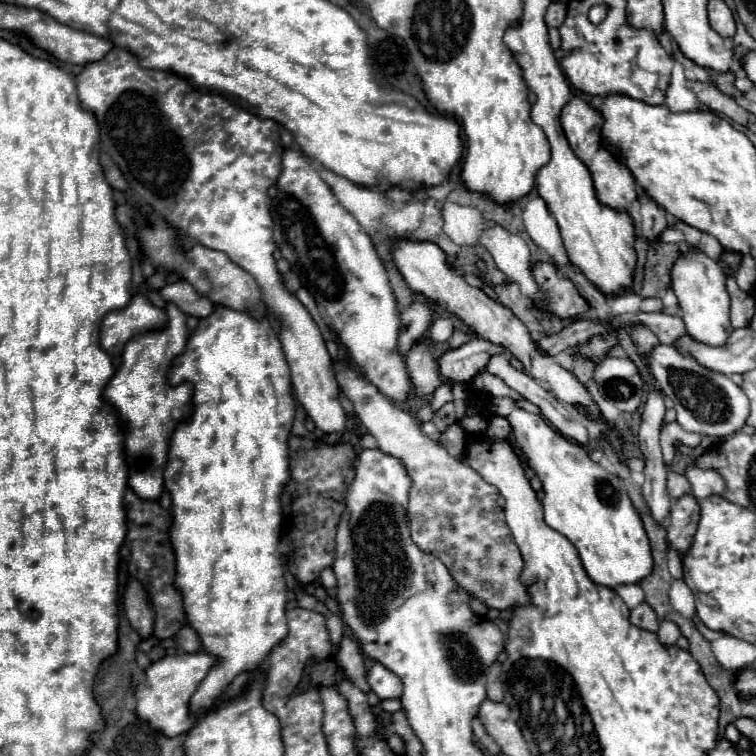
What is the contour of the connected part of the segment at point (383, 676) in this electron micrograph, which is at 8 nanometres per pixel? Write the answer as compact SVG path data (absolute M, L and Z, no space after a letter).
M375 662L369 672L367 672L367 682L371 686L371 690L381 698L381 700L389 700L389 698L401 698L403 694L403 682L397 674L393 674L391 670L387 670L383 664Z

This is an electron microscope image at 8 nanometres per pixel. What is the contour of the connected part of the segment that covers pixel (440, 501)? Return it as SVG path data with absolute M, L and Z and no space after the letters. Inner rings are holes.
M337 360L333 362L333 368L341 390L355 406L355 414L369 434L377 438L379 450L399 458L413 480L407 506L413 542L421 550L441 558L455 582L471 596L483 600L489 608L505 610L527 604L527 590L519 582L523 558L511 538L511 530L507 530L503 496L499 490L489 482L483 482L473 468L455 460L439 442L429 440L409 412L395 408L359 372L349 370Z

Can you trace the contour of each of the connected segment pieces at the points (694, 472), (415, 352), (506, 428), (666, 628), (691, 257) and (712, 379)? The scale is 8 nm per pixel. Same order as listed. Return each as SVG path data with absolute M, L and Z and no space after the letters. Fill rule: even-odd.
M695 464L687 466L685 478L691 484L691 496L703 500L711 494L721 494L725 490L723 478L715 470L699 470Z
M417 344L407 356L407 372L417 398L429 398L441 384L437 362L429 352L429 346Z
M493 416L489 420L489 426L487 426L487 440L489 442L501 442L501 440L507 440L509 436L511 436L509 422L501 416Z
M665 620L665 622L661 622L661 628L659 628L657 636L659 636L659 642L663 646L673 646L677 642L677 638L679 638L679 628L673 622Z
M701 250L683 254L673 270L671 270L671 288L675 296L679 298L681 306L681 318L687 326L687 332L697 340L707 346L725 346L729 334L733 332L733 326L729 322L729 294L725 288L725 272L723 268L707 258Z
M663 344L653 350L653 356L649 358L649 368L655 380L661 382L659 386L663 394L673 400L673 406L677 410L677 422L685 430L713 438L731 438L745 426L749 418L749 398L729 376L707 370L699 366L695 358L679 354L675 346Z

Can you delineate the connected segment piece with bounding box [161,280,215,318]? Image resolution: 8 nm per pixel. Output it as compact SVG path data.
M185 280L167 284L165 288L161 288L161 298L165 302L175 302L175 306L179 306L179 310L183 310L185 314L191 314L195 318L205 318L215 310L215 304L209 298L197 294L193 290L193 286L187 284Z

